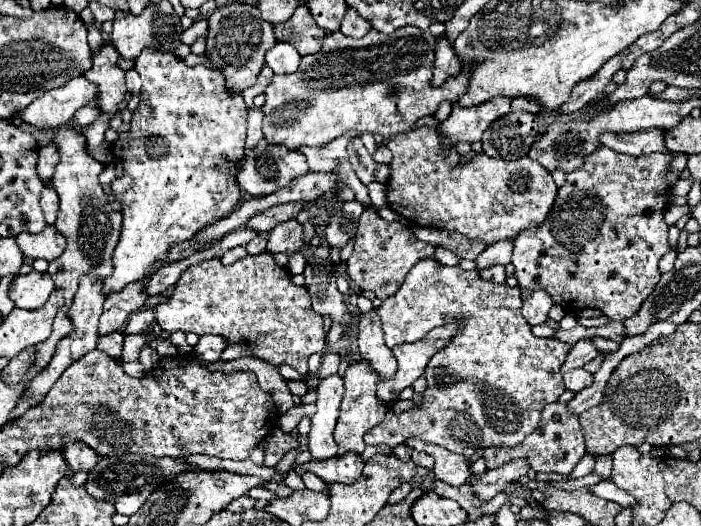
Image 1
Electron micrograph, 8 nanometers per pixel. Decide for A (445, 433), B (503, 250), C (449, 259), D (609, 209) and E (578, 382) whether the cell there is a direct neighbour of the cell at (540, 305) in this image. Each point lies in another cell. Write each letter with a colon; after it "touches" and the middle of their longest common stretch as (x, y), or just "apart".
A: touches (521, 312)
B: apart
C: apart
D: touches (541, 289)
E: apart

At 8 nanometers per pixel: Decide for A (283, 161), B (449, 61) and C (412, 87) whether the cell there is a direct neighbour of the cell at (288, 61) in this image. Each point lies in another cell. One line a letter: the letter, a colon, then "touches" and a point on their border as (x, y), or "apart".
A: apart
B: apart
C: touches (290, 73)

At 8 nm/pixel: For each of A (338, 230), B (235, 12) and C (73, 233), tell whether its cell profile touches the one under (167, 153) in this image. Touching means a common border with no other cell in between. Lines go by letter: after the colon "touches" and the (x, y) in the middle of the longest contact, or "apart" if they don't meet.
A: apart
B: touches (225, 82)
C: touches (116, 245)

